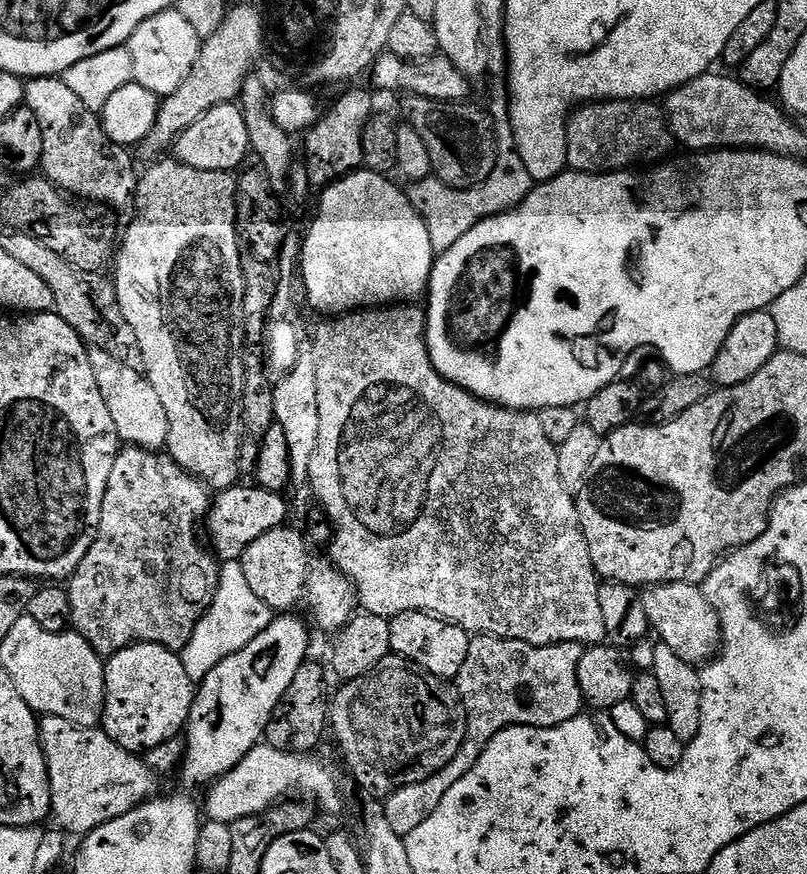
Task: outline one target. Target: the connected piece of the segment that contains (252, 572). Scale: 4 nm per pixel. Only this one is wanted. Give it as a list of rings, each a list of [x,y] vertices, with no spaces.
[[[292,526],[275,528],[258,542],[253,542],[244,555],[240,557],[240,565],[250,581],[254,594],[266,602],[274,610],[292,610],[296,603],[308,592],[308,579],[312,576],[312,616],[329,634],[335,634],[345,628],[358,608],[356,590],[348,577],[340,573],[340,569],[331,563],[316,564],[312,568],[312,556],[308,553],[309,541]]]

